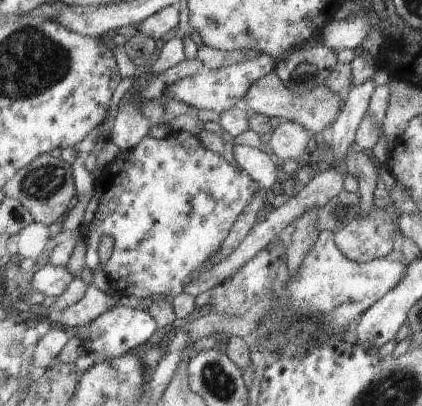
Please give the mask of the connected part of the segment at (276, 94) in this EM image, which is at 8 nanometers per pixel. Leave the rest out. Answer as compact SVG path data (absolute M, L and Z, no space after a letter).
M274 71L265 77L258 79L244 97L243 106L249 113L260 113L267 117L278 117L281 120L289 120L302 125L312 134L317 134L331 126L339 117L343 100L340 94L333 93L326 85L318 84L306 94L298 94L294 90L286 88Z

